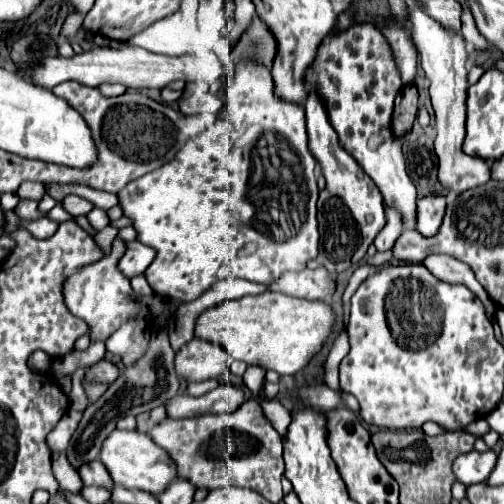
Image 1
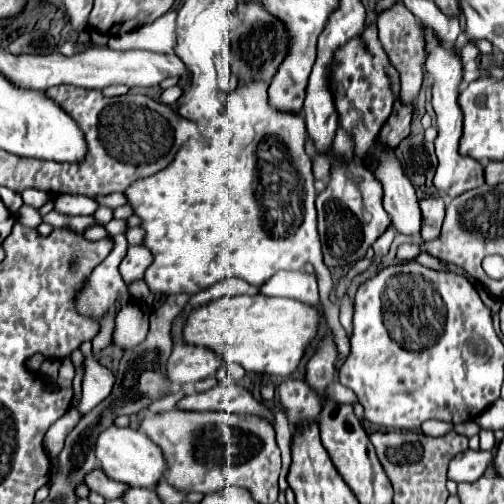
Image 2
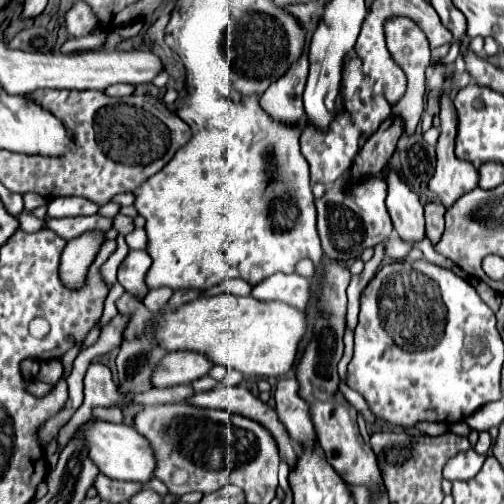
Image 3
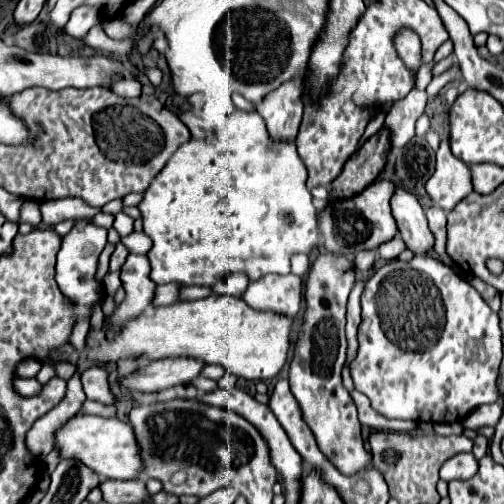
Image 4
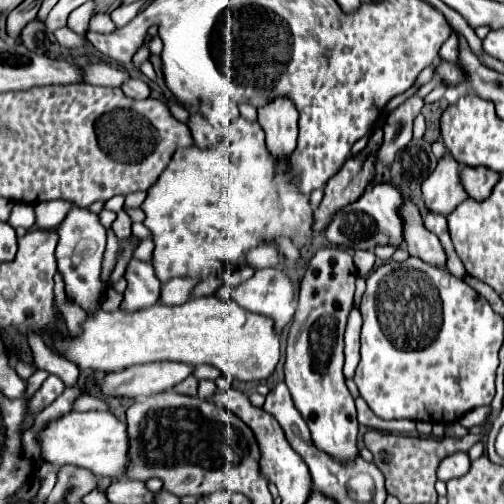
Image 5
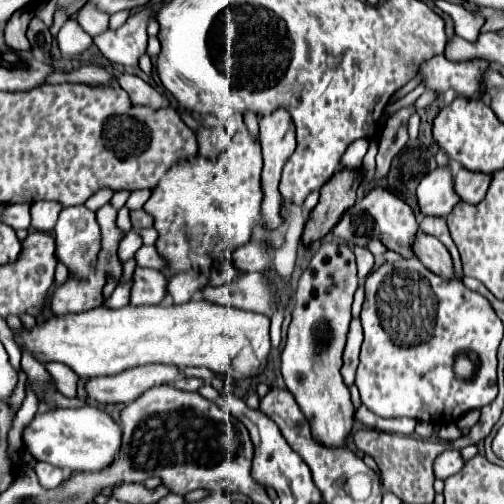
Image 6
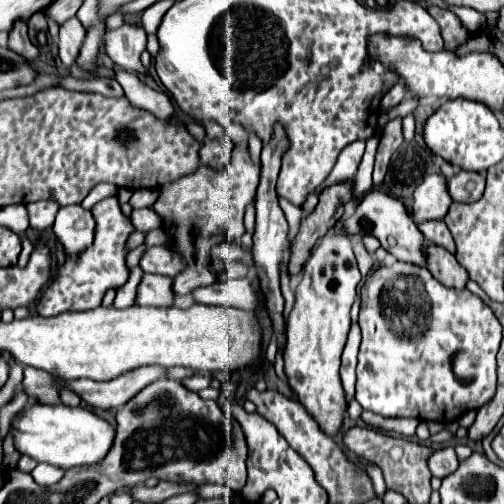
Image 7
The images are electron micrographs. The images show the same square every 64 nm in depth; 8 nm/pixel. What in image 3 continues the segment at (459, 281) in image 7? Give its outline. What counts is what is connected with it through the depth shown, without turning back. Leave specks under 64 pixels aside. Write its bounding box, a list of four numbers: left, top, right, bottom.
[386,172,426,244]

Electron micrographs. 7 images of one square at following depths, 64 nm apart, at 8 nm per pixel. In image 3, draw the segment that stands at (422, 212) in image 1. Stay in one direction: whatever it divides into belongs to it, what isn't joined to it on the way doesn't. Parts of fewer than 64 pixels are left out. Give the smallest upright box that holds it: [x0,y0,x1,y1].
[424,202,446,244]

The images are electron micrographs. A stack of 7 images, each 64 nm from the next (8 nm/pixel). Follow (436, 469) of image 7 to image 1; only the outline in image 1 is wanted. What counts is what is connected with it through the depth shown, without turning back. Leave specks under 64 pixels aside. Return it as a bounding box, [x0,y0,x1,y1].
[452,450,496,486]

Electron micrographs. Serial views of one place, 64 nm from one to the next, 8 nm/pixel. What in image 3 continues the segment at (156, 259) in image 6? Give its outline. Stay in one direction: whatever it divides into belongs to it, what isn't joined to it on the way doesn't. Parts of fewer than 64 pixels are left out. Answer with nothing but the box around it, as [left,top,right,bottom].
[126,228,148,250]

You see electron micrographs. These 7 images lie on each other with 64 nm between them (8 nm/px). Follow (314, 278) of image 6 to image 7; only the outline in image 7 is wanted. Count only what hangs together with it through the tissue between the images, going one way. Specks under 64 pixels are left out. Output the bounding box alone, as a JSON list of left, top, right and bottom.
[284,230,360,436]

